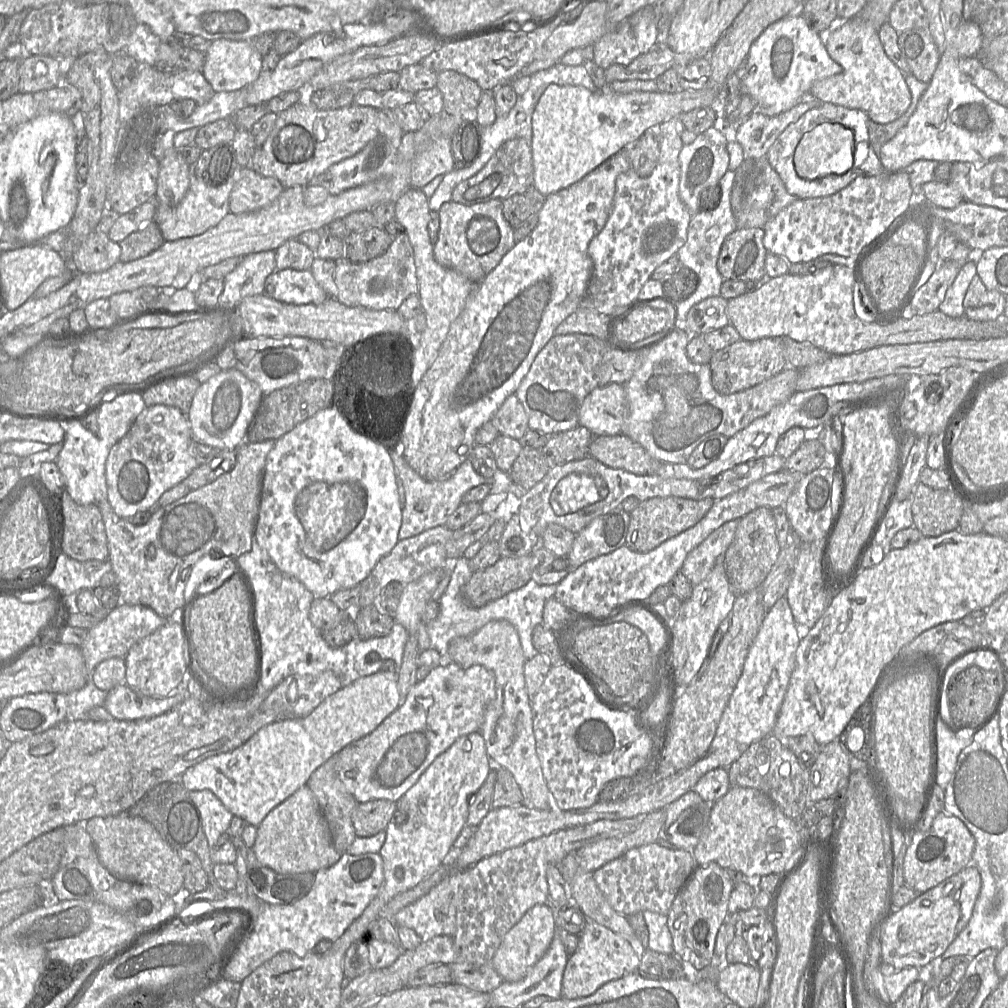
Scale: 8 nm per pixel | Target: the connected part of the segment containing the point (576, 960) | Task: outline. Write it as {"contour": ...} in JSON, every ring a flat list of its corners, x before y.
{"contour":[[588,920,579,935,575,953,569,956,562,978,561,999,576,999,592,995,605,983,635,973,640,963,630,943,610,929]]}

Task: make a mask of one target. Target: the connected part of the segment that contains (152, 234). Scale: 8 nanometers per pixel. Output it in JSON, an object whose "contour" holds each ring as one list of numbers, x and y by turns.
{"contour":[[155,221,148,222,120,242,121,260,128,262,145,257,165,242,158,224]]}

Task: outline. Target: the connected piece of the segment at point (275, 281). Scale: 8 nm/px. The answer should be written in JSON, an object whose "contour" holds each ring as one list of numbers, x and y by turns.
{"contour":[[276,269,265,280,264,293,274,300,295,305,318,305,329,298,310,270]]}

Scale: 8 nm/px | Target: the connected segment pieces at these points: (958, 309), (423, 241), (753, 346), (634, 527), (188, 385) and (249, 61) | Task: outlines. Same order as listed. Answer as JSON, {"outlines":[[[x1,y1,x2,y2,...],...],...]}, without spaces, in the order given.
{"outlines":[[[967,261,961,267,951,287,947,290,939,310,953,318,965,316,964,298,971,281,976,275,977,266,975,261]],[[410,188,395,203,395,218,405,228,413,248,416,275,419,282,418,296,426,316,426,328,418,335,412,371,413,387,417,387,424,374,435,361,438,352,455,320,462,313,475,285,456,271,440,265,434,257,428,223,430,209,428,198,419,188]],[[782,337,740,340,721,350,715,351,710,359,712,385,723,395,734,394,775,376,787,367]],[[655,497,641,501,629,514,625,545,632,551,649,552,697,524,708,513,714,501,712,498,693,500,682,497]],[[193,376,168,380,150,388,142,397,146,406,166,405,179,409,187,416,200,385]],[[213,40,204,55,201,72,215,92,245,89,262,72,262,55,247,40]]]}

